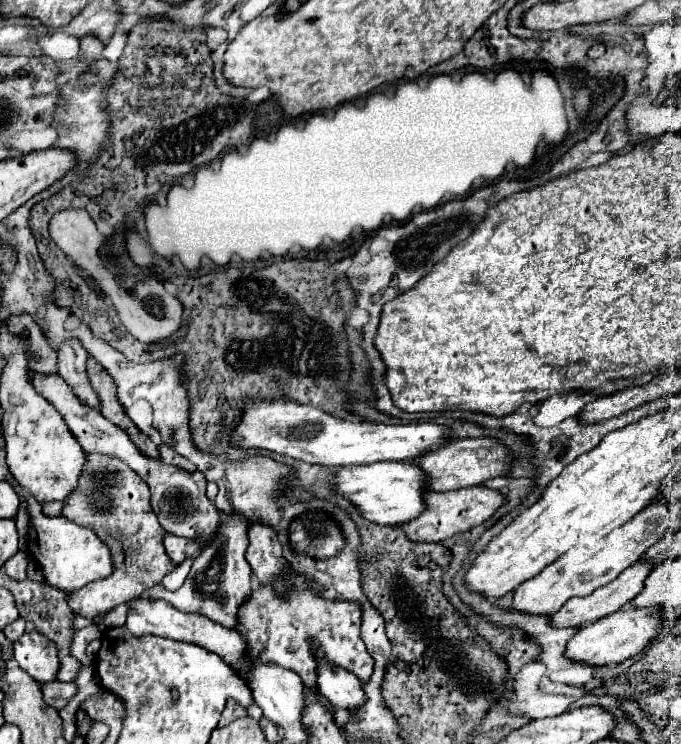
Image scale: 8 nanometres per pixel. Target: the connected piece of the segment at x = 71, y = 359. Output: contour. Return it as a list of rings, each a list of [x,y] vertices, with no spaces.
[[[65,344],[59,352],[59,374],[69,384],[77,400],[89,408],[99,406],[99,396],[93,392],[87,378],[87,356],[81,352],[81,344]]]

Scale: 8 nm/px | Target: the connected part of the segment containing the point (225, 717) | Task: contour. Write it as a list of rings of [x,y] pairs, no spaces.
[[[227,700],[225,710],[223,710],[223,714],[221,714],[221,720],[219,720],[219,726],[227,726],[227,724],[231,724],[233,720],[243,718],[245,714],[247,714],[247,710],[245,710],[241,704],[237,704],[235,700]]]

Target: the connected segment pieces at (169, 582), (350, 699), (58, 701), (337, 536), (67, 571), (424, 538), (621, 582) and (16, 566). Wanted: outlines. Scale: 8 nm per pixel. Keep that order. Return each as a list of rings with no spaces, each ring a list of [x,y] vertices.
[[[191,558],[186,559],[183,563],[177,566],[173,572],[165,575],[162,580],[163,586],[170,591],[179,589],[184,581],[186,580],[191,566],[193,564],[193,560]]]
[[[315,652],[317,660],[317,686],[319,692],[335,706],[353,710],[359,708],[365,702],[365,696],[361,692],[361,682],[351,672],[345,672],[343,668],[337,668],[329,664],[323,658],[323,652]]]
[[[53,680],[53,682],[41,684],[41,692],[43,692],[45,704],[53,706],[55,710],[61,710],[71,700],[71,696],[77,692],[77,688],[71,682],[63,684],[63,682]]]
[[[303,514],[291,522],[291,548],[311,558],[331,558],[343,546],[339,526],[325,514]]]
[[[27,496],[27,502],[29,502],[27,512],[31,516],[27,548],[35,556],[39,568],[43,572],[43,582],[47,586],[72,593],[94,580],[106,578],[113,572],[109,548],[105,548],[105,544],[101,544],[101,540],[97,540],[95,532],[91,532],[89,528],[73,526],[63,516],[59,516],[59,518],[45,516],[41,512],[41,504],[37,500],[33,500],[31,496]]]
[[[471,486],[471,488],[459,488],[453,492],[429,492],[425,494],[425,510],[415,518],[399,528],[405,532],[409,540],[421,540],[421,542],[439,542],[443,538],[455,536],[459,532],[467,532],[473,526],[485,522],[501,504],[505,498],[489,488]]]
[[[633,564],[629,566],[625,572],[621,572],[613,582],[601,586],[599,590],[595,590],[593,594],[589,594],[587,598],[573,598],[573,600],[567,600],[565,606],[551,616],[551,626],[553,628],[581,628],[585,626],[587,622],[597,622],[613,612],[617,612],[617,608],[625,606],[637,592],[641,592],[641,580],[645,580],[645,574],[649,574],[651,570],[645,568],[645,564]]]
[[[19,552],[3,568],[5,568],[5,572],[7,572],[9,578],[13,578],[13,580],[25,580],[27,578],[27,564],[29,564],[27,554]]]

